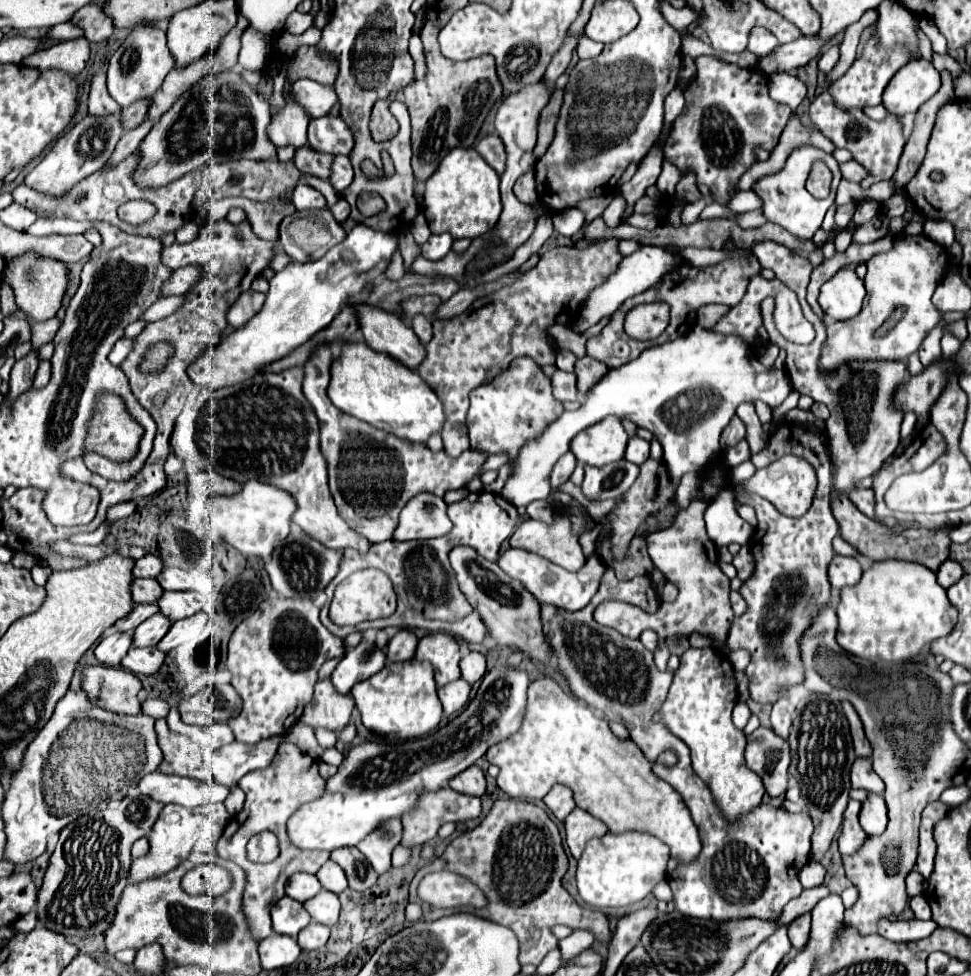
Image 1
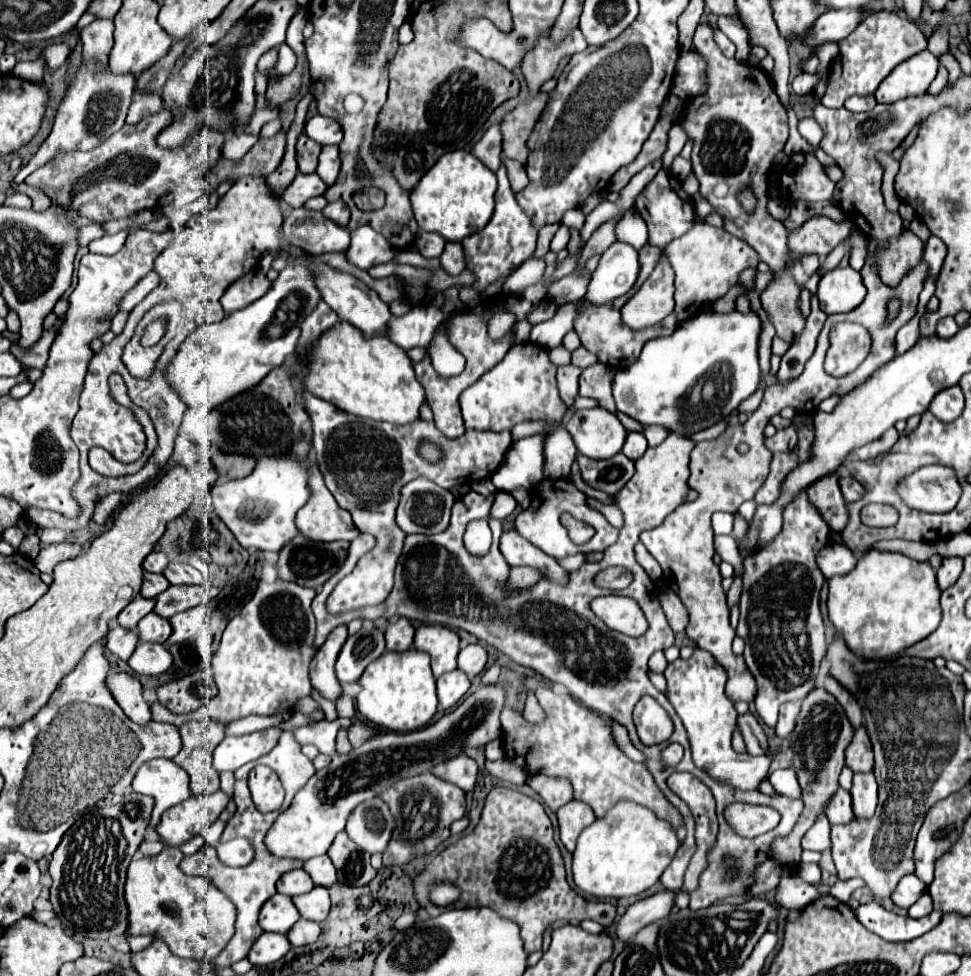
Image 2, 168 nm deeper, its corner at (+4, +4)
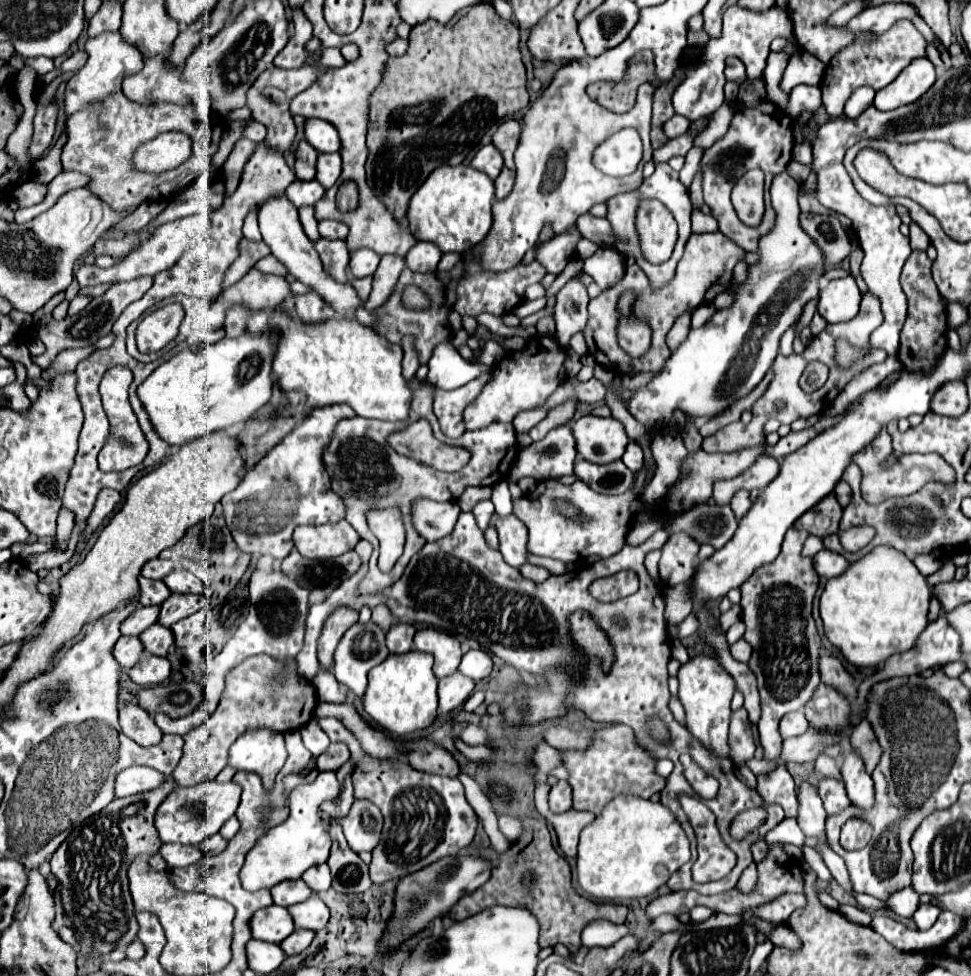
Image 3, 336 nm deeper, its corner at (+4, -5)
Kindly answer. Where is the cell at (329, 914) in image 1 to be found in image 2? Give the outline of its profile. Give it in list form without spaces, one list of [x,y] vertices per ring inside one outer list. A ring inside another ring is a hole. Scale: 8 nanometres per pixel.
[[[314,887],[310,893],[292,897],[292,901],[294,901],[296,909],[300,911],[300,915],[310,921],[320,923],[330,913],[330,895],[328,895],[326,887]]]

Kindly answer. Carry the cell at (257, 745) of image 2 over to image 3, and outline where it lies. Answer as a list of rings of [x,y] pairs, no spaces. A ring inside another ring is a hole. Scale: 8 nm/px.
[[[268,728],[246,730],[230,748],[230,766],[258,774],[278,772],[286,762],[284,736]]]

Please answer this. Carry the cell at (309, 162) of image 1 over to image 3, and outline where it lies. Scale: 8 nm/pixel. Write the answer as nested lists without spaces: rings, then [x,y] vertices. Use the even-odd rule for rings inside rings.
[[[300,140],[296,148],[296,164],[294,164],[294,172],[298,180],[314,180],[316,158],[318,152],[306,140]]]

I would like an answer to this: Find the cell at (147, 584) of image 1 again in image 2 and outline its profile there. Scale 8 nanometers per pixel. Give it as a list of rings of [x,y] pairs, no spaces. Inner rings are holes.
[[[144,573],[144,583],[140,589],[140,595],[150,599],[160,595],[162,591],[166,591],[170,587],[170,583],[164,579],[164,575],[156,575],[156,573]]]

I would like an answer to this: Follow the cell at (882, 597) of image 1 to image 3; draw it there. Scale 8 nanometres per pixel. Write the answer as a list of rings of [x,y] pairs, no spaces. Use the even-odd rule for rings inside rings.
[[[878,546],[878,548],[870,550],[866,556],[862,556],[862,560],[856,560],[854,564],[848,566],[848,562],[844,560],[842,554],[830,552],[830,550],[820,550],[814,556],[814,568],[820,576],[830,578],[820,596],[820,616],[824,622],[824,634],[834,646],[838,646],[838,650],[850,664],[878,666],[888,656],[914,648],[916,638],[928,626],[926,614],[928,614],[928,604],[930,604],[930,586],[910,558],[902,556],[902,552],[898,552],[894,548]]]

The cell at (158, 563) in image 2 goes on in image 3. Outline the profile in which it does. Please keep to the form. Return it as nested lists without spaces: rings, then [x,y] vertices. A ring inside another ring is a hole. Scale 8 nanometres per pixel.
[[[154,558],[150,562],[146,562],[142,566],[142,576],[144,578],[152,578],[152,580],[162,580],[166,574],[170,574],[174,570],[174,562],[172,560],[162,560],[162,558]]]

